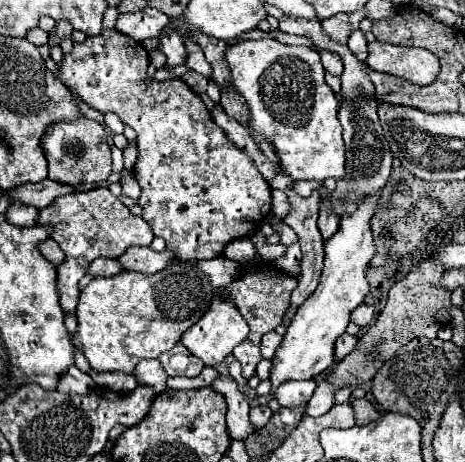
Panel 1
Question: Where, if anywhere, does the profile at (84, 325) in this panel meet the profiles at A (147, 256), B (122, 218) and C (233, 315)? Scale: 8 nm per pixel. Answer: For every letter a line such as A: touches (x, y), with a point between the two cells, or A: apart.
A: touches (144, 272)
B: touches (77, 302)
C: touches (200, 318)

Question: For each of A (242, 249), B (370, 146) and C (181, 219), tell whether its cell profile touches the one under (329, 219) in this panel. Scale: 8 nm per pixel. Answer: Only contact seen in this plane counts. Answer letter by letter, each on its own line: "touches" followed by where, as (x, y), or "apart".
A: apart
B: touches (331, 209)
C: apart

